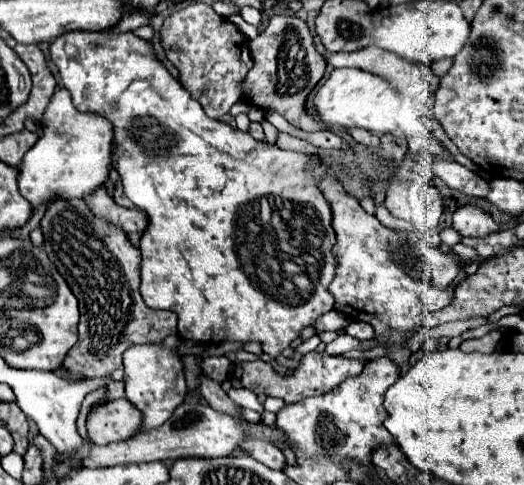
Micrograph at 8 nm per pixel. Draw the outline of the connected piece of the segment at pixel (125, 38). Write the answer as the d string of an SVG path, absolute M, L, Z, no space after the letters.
M73 31L69 35L61 35L51 43L51 61L61 73L65 89L71 91L73 103L83 113L95 113L111 121L113 125L113 167L121 175L125 195L149 215L149 227L141 237L141 297L151 309L169 309L179 315L179 337L181 339L193 339L201 343L223 343L223 341L259 341L263 347L263 353L267 353L271 359L279 357L285 347L289 347L305 327L313 325L317 317L333 309L333 295L329 293L329 283L335 275L335 259L331 255L331 247L335 243L335 231L331 227L331 207L327 199L323 199L323 193L317 187L319 177L333 175L339 179L341 167L333 163L321 163L315 171L307 171L309 155L295 153L295 151L283 151L277 145L267 145L263 141L255 141L249 133L237 131L229 127L227 123L221 123L217 119L211 119L205 115L201 103L197 103L183 87L177 83L173 75L155 59L153 47L149 41L139 39L137 35L121 33L113 35L111 31L97 31L97 33L79 33Z

